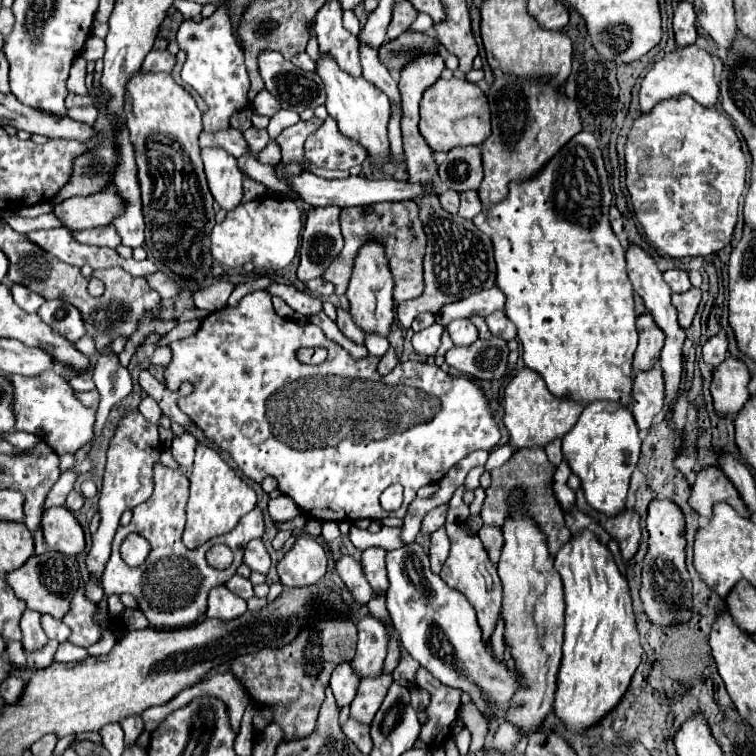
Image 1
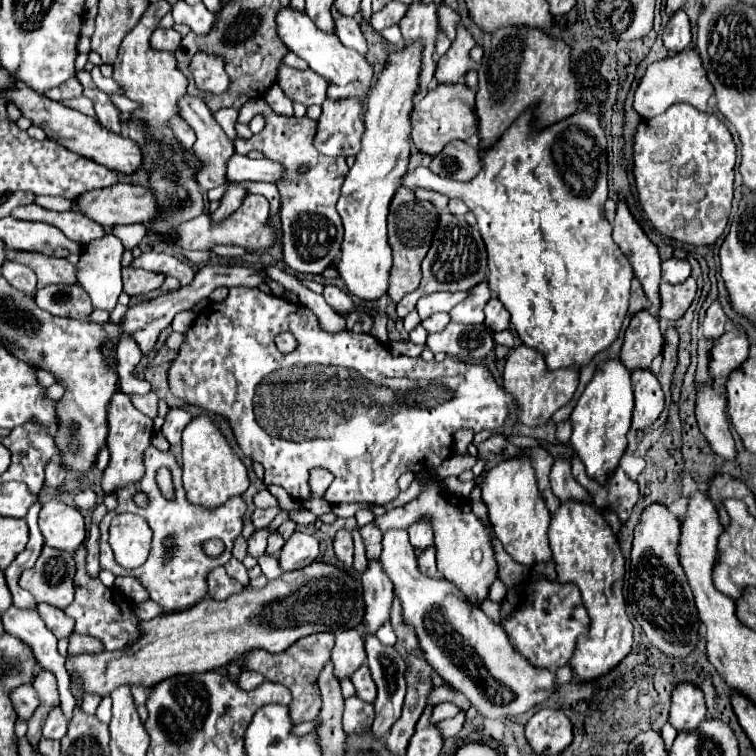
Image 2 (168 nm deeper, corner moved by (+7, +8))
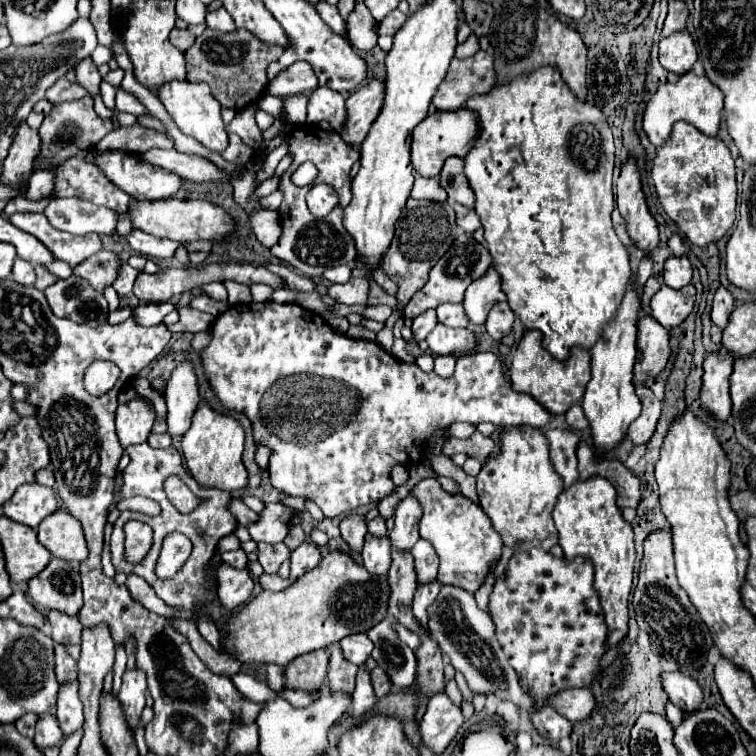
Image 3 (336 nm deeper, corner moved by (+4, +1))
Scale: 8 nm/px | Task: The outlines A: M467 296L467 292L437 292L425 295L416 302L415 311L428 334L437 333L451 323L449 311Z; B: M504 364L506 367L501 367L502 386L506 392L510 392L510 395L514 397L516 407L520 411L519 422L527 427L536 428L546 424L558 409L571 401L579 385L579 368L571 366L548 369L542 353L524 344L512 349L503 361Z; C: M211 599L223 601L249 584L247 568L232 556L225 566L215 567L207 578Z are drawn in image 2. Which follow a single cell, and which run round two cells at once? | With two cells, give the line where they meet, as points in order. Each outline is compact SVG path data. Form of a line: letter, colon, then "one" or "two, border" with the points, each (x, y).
A: two, border (448, 312), (433, 312), (421, 321)
B: one
C: two, border (225, 566), (225, 570), (242, 586)

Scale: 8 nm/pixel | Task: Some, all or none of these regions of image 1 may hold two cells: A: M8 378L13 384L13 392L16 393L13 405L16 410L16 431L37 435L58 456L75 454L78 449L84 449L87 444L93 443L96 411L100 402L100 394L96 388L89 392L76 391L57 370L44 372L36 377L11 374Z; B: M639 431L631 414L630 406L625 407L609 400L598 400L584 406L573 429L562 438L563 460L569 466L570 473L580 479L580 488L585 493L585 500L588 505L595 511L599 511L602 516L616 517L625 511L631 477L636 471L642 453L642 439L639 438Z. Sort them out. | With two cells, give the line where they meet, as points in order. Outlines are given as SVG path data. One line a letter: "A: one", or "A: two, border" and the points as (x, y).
A: two, border (75, 390), (74, 394), (86, 406), (96, 407)
B: one

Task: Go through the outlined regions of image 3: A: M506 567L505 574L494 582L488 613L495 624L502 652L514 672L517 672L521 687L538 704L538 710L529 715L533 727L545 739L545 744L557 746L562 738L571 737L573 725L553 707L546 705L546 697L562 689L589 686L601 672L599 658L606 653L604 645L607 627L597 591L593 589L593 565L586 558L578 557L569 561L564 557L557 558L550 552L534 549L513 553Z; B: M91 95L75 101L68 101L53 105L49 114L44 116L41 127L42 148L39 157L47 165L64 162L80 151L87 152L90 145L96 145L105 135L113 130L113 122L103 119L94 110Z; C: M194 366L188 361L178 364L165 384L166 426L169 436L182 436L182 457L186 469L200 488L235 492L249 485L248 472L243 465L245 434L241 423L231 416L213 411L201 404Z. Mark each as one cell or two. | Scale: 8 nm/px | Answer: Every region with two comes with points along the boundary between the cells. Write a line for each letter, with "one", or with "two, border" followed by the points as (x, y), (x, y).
A: one
B: one
C: two, border (200, 403), (191, 418), (190, 426), (183, 436)

